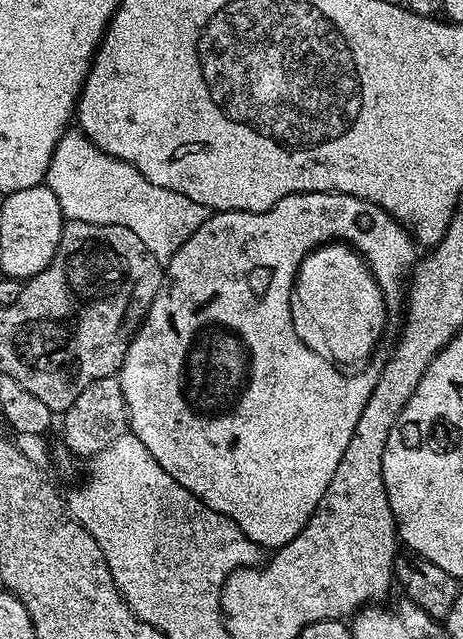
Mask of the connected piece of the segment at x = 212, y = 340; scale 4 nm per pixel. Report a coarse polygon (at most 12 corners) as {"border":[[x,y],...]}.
{"border":[[352,195],[217,211],[117,372],[130,434],[260,548],[313,517],[375,388],[297,337],[311,251],[384,292]]}

